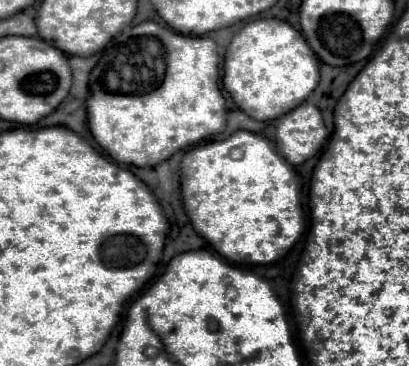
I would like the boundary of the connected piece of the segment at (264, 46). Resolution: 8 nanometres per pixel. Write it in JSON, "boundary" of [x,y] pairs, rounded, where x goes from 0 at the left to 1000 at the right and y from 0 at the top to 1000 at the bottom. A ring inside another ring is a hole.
{"boundary":[[[619,52],[592,68],[553,134],[543,232],[597,309],[631,331],[660,331],[714,303],[768,249],[782,216],[778,178],[778,156],[709,63]]]}

